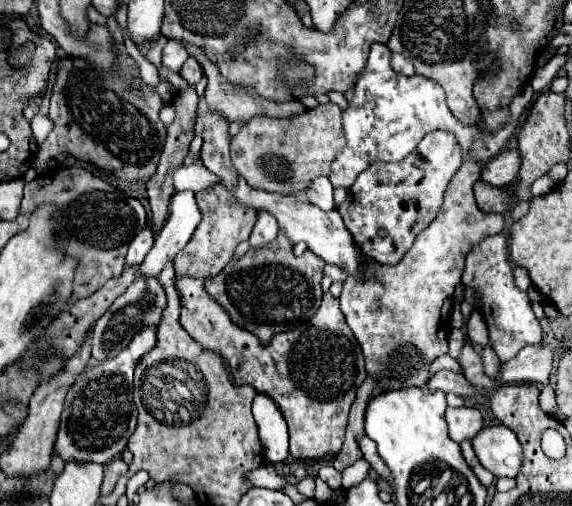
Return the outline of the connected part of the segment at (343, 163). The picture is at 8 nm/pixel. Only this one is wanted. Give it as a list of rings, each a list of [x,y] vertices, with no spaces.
[[[373,44],[373,50],[369,52],[369,60],[365,66],[365,72],[359,76],[355,86],[355,98],[351,98],[349,108],[343,112],[343,130],[347,144],[337,154],[335,162],[331,162],[331,184],[351,188],[359,172],[367,170],[369,164],[377,160],[385,162],[397,162],[411,154],[417,146],[417,142],[431,130],[447,130],[453,134],[461,146],[465,160],[475,162],[487,162],[501,154],[503,148],[507,148],[507,142],[517,132],[517,122],[521,114],[527,110],[529,102],[533,100],[533,88],[531,82],[525,82],[517,94],[511,100],[511,120],[503,124],[495,134],[481,130],[481,128],[467,128],[451,114],[451,110],[445,104],[445,92],[443,88],[425,78],[425,76],[413,76],[405,78],[397,72],[393,72],[391,64],[391,50],[385,44]]]

